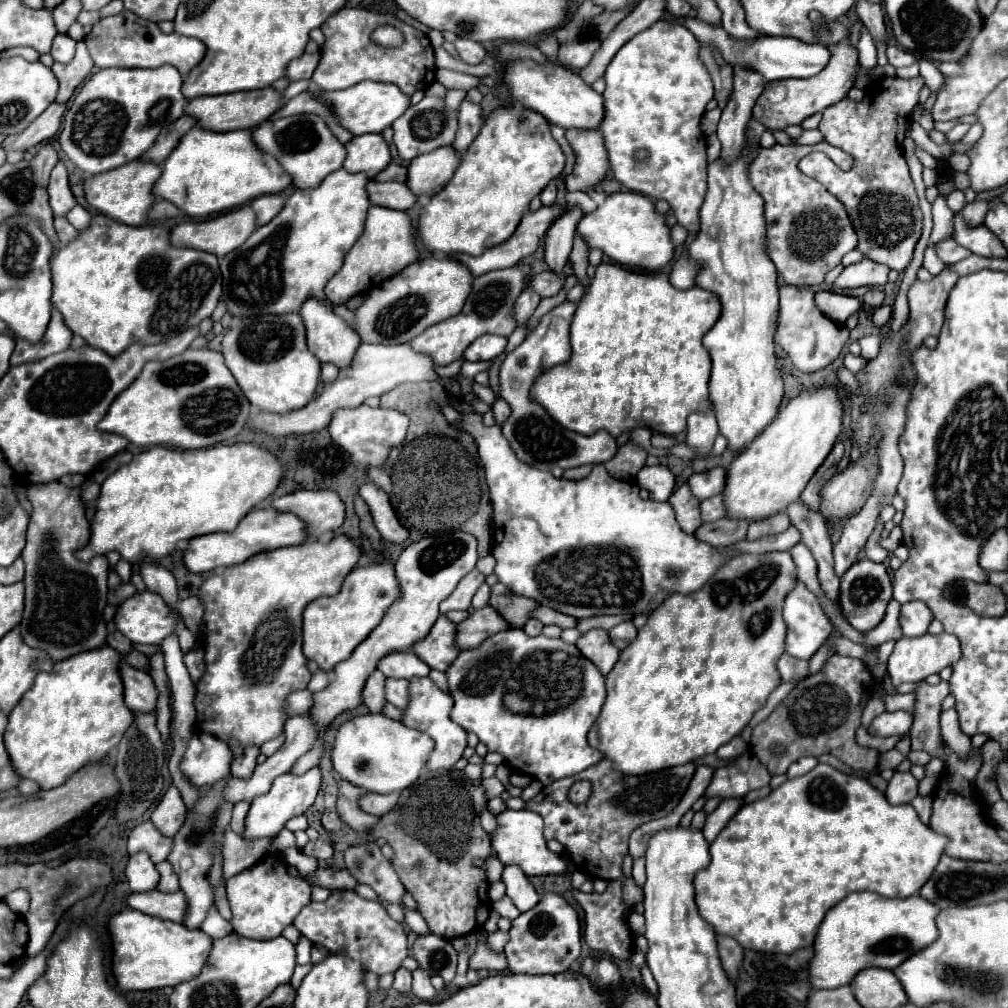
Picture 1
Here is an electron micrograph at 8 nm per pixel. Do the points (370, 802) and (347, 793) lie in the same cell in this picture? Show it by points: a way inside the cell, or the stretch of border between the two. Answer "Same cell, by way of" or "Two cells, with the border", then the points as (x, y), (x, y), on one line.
Two cells, with the border (365, 791), (365, 794), (358, 800), (358, 806), (360, 807), (360, 810), (363, 810), (364, 812), (371, 814), (372, 816), (379, 817)

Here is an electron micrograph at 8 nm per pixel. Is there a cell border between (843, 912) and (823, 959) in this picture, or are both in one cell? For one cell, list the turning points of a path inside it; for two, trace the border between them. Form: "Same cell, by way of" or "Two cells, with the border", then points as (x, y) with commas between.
Same cell, by way of (827, 936)

